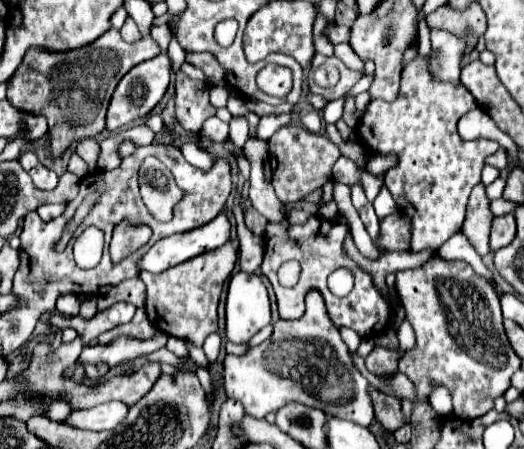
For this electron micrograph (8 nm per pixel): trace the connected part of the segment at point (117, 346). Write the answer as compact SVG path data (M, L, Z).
M157 333L153 339L149 341L141 341L141 339L135 339L135 337L127 337L127 335L119 335L115 337L109 345L95 345L95 347L85 347L81 357L79 357L79 363L85 365L85 363L97 363L97 361L105 361L109 363L109 367L115 367L117 363L121 361L127 361L127 359L137 359L137 357L143 357L147 353L153 353L157 349L161 349L165 343L167 343L167 335L163 333Z

